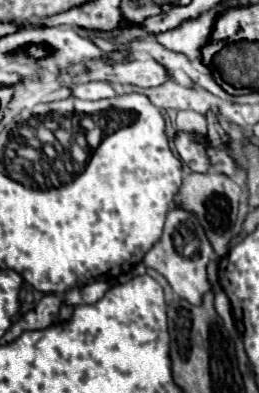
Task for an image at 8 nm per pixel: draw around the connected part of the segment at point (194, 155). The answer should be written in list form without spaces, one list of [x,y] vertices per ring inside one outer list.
[[[177,133],[175,137],[175,147],[183,159],[183,163],[189,165],[191,171],[197,171],[197,173],[207,173],[211,169],[209,161],[207,161],[207,153],[205,153],[205,145],[197,143],[191,135],[187,133]]]

